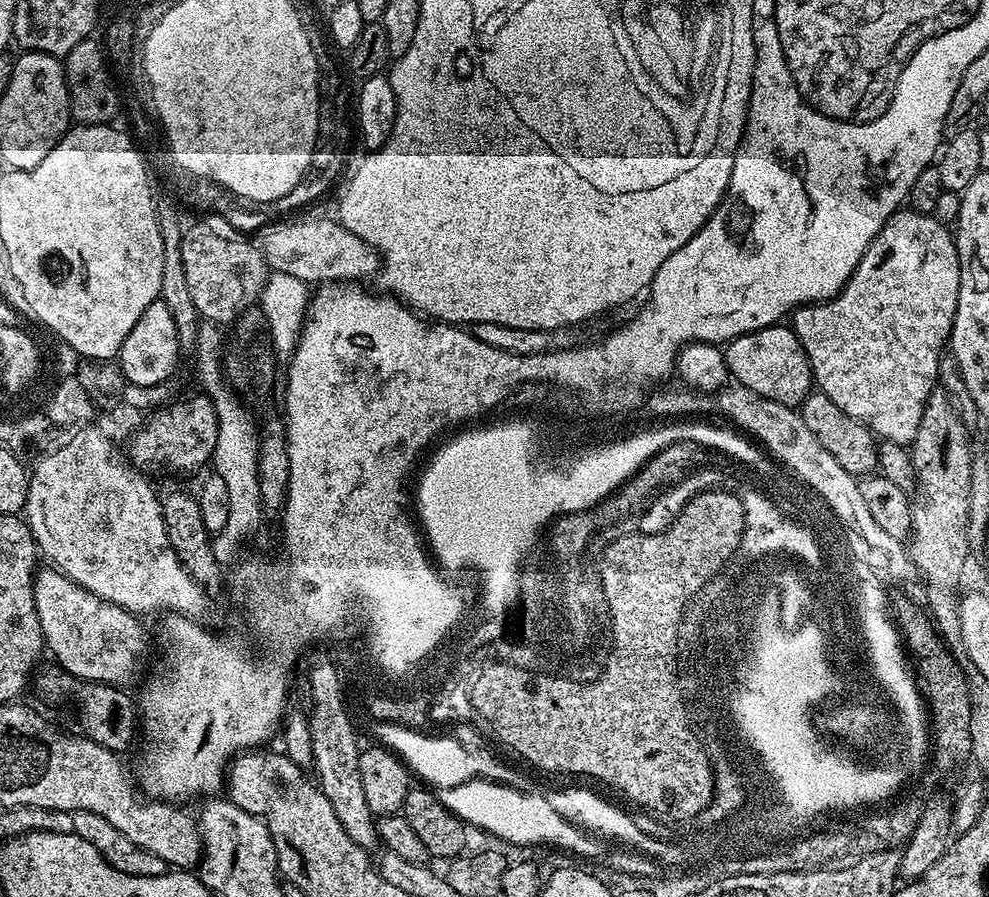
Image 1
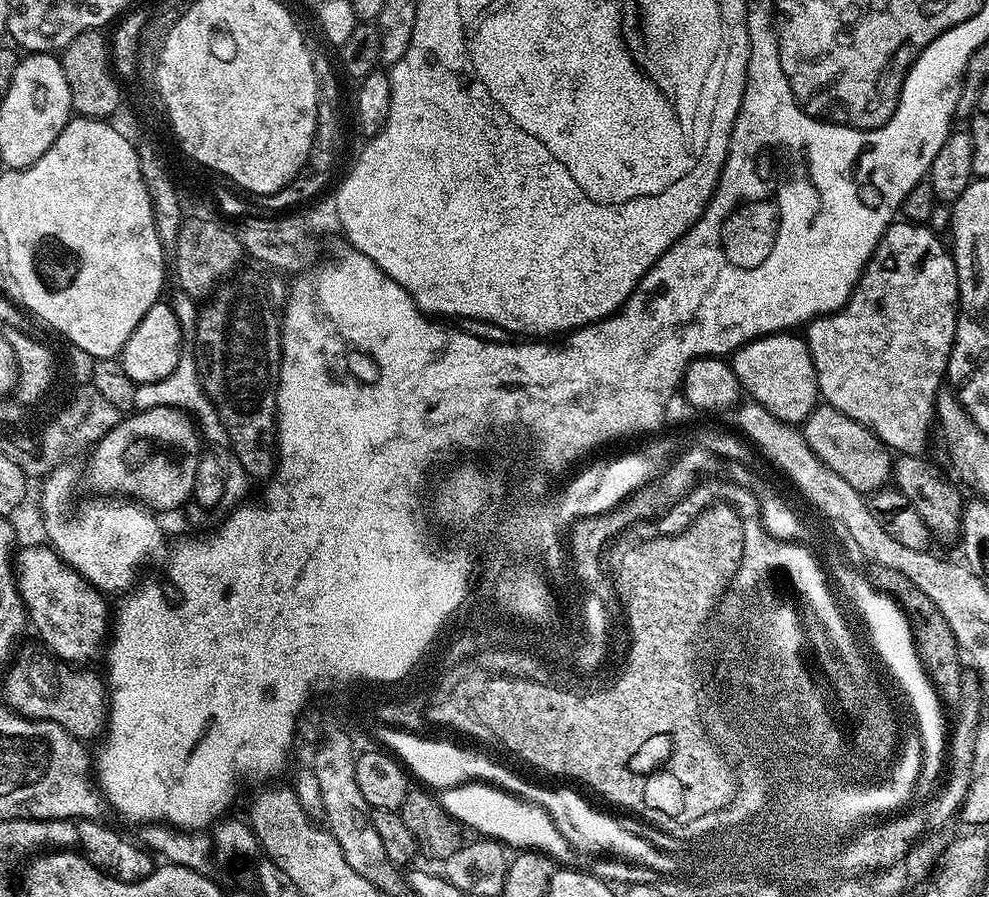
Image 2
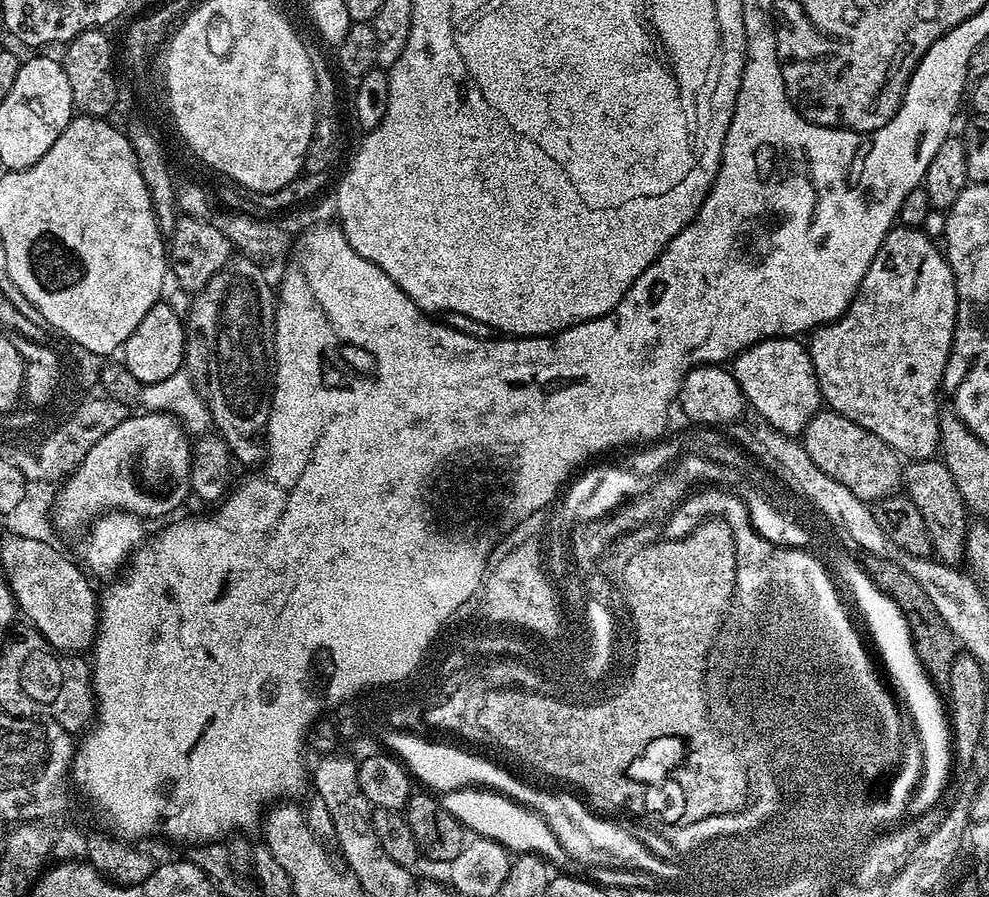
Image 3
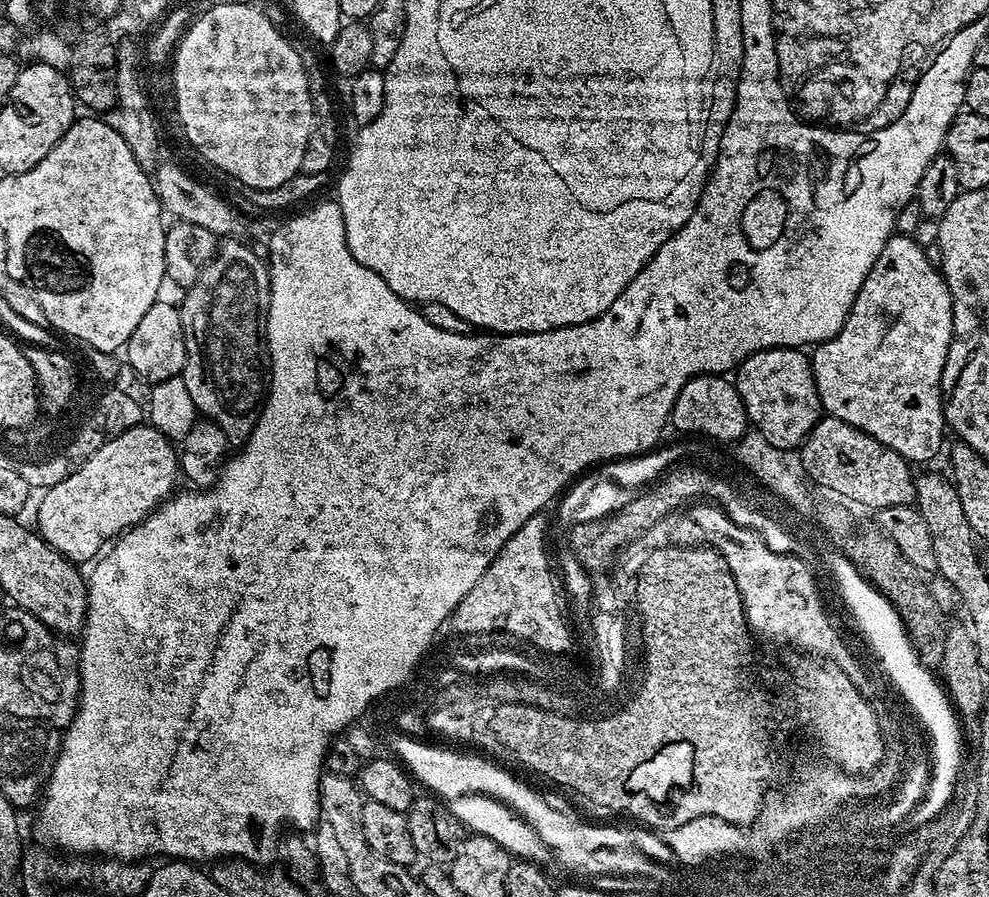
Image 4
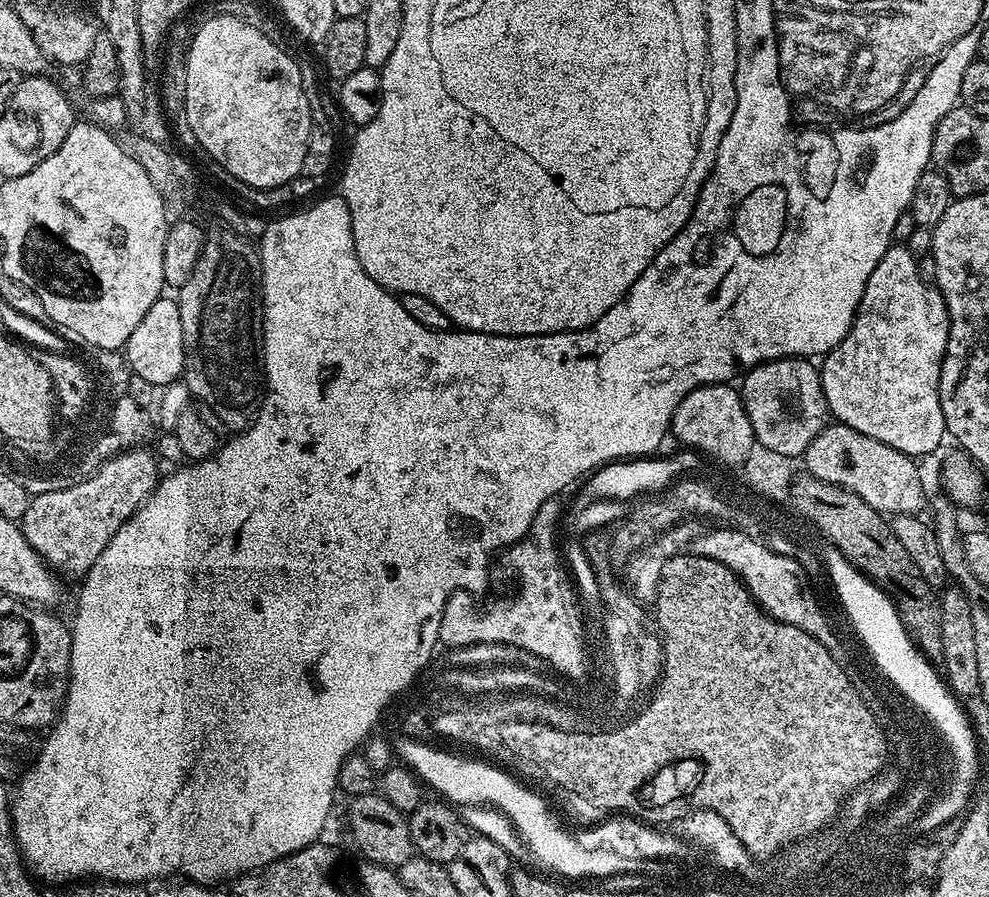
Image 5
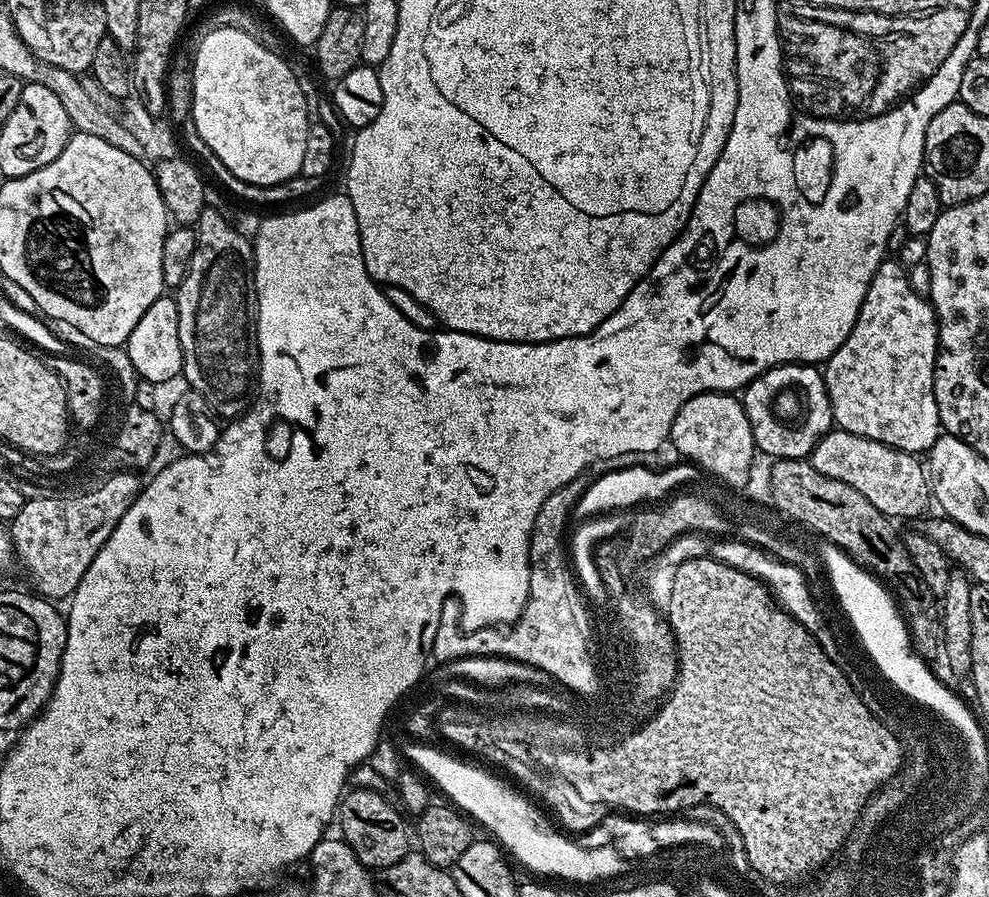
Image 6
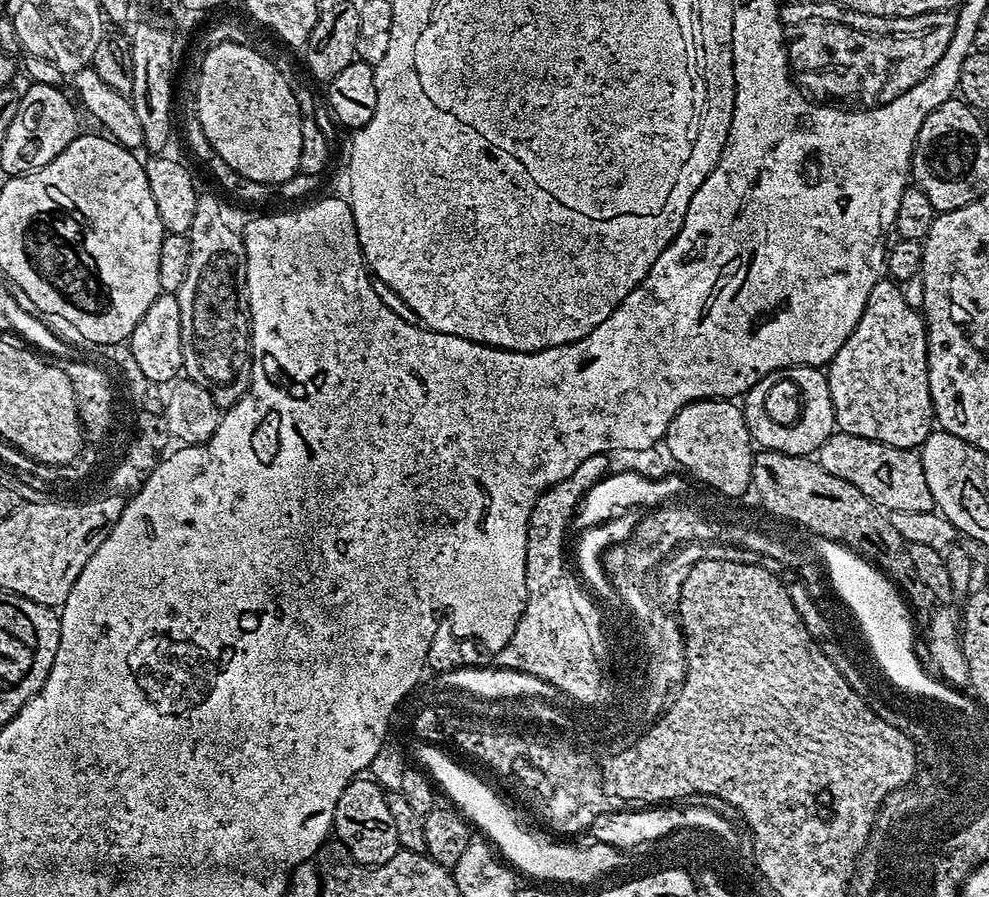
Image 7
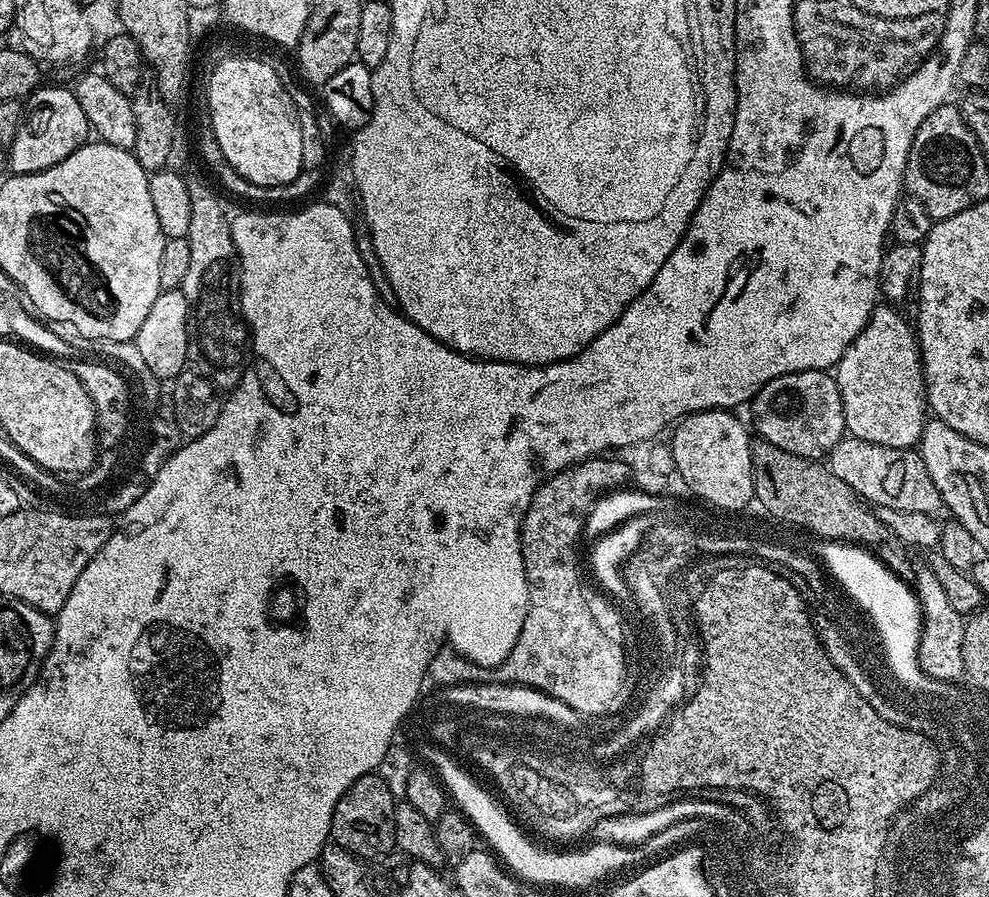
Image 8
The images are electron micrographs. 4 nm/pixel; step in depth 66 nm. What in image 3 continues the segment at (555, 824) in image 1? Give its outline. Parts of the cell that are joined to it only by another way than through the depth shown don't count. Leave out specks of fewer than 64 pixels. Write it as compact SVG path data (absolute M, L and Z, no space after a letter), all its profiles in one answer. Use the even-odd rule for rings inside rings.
M473 786L447 792L440 801L465 829L483 839L499 842L511 853L535 854L554 866L569 863L568 853L563 850L543 816L501 793Z

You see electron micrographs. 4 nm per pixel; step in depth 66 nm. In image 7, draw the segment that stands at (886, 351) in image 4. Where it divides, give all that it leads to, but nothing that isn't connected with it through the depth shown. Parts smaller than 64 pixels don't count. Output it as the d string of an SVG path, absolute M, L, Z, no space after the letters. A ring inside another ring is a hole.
M881 278L874 286L874 290L870 290L870 298L866 302L866 310L862 314L858 326L854 326L854 330L850 334L850 338L846 338L842 350L838 350L838 354L834 354L832 363L827 365L826 375L830 386L830 398L836 411L836 427L839 431L858 438L875 440L878 444L888 444L892 448L916 450L934 430L934 413L932 411L932 399L930 398L930 382L928 381L928 329L924 326L923 315L917 309L915 312L908 305L908 300L900 288L903 287L897 281L891 278Z

